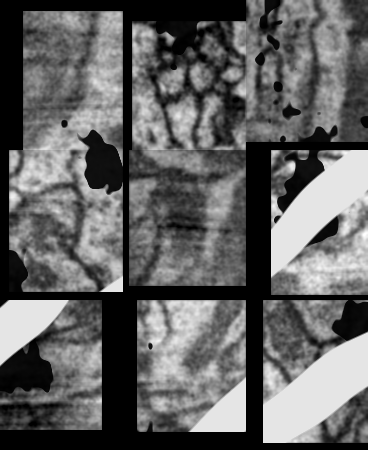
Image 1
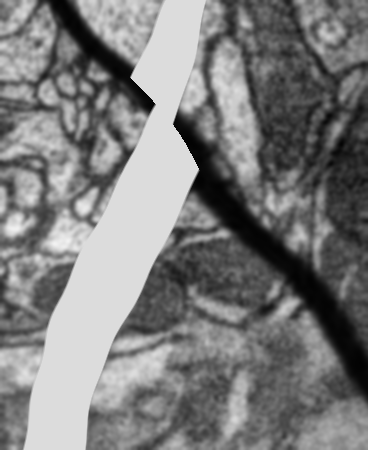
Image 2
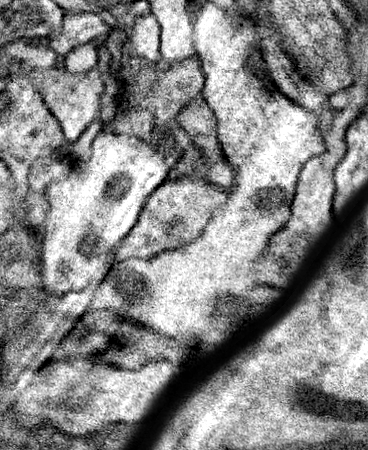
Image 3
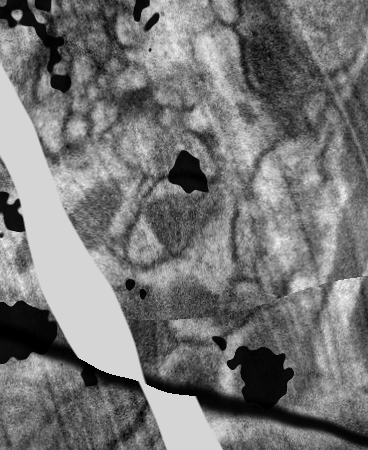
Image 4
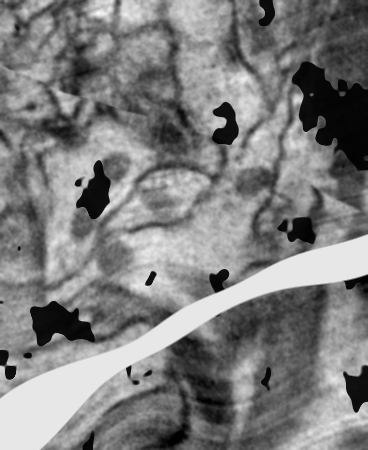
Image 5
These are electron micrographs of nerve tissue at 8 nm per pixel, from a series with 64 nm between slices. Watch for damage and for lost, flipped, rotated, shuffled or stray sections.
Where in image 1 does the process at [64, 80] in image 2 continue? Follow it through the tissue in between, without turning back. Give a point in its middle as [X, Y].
[172, 82]

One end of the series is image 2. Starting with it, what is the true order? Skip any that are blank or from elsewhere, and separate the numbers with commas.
2, 4, 1, 5, 3

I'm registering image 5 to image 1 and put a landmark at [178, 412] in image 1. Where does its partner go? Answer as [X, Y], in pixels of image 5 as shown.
[67, 300]

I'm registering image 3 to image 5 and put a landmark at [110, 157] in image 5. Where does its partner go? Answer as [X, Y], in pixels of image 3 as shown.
[111, 178]

